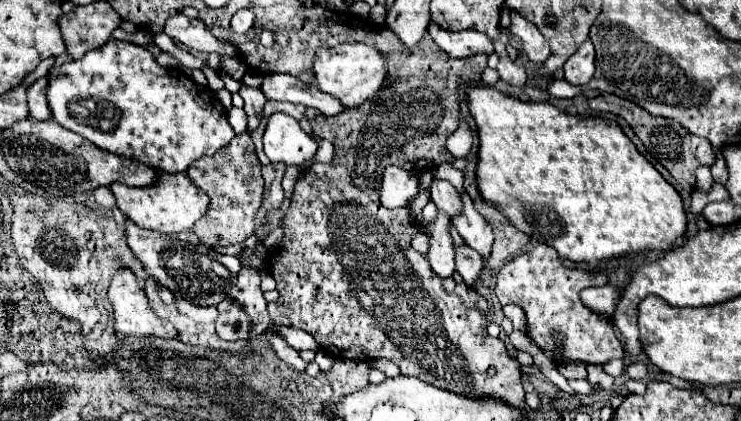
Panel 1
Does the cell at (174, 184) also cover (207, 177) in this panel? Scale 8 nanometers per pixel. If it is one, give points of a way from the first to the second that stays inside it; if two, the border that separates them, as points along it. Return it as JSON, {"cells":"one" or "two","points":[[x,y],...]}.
{"cells":"two","points":[[187,172],[192,183],[204,191],[210,198],[208,212],[195,224],[192,232]]}

